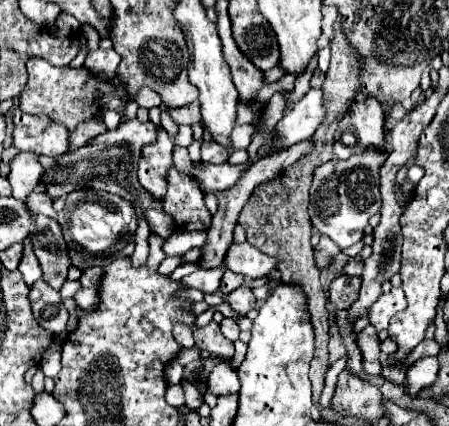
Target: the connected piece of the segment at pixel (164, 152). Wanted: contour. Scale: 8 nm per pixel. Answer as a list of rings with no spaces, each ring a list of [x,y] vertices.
[[[160,108],[148,110],[150,122],[160,130],[160,134],[158,134],[156,142],[142,146],[142,154],[138,160],[138,180],[156,200],[164,198],[164,194],[166,194],[166,172],[174,164],[172,162],[174,140],[162,128],[160,114],[162,114]]]

